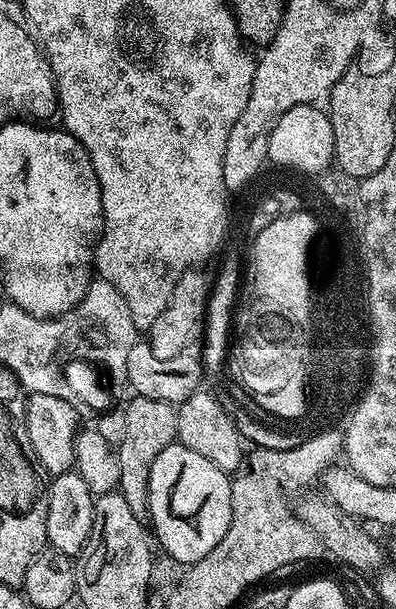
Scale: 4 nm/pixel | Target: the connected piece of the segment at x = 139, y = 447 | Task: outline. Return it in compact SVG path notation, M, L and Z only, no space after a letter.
M130 396L130 401L123 405L124 422L123 441L115 449L119 463L119 483L117 489L127 499L131 511L138 515L149 512L149 476L151 463L159 459L159 451L177 441L177 411L168 401Z

